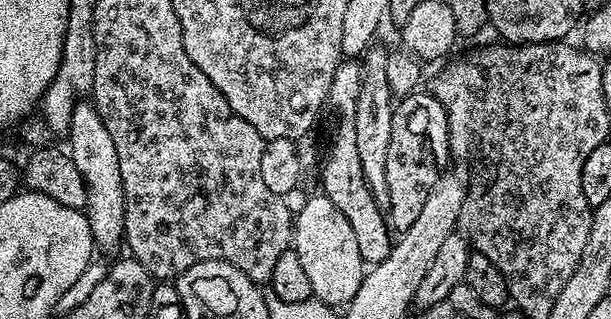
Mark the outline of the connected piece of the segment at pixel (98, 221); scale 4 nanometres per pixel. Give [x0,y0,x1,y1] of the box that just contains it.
[69,101,124,251]

